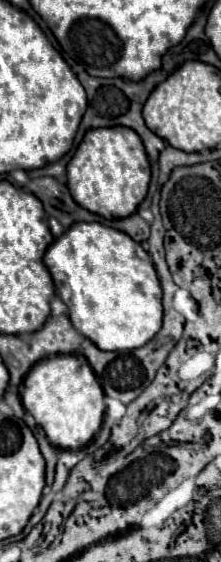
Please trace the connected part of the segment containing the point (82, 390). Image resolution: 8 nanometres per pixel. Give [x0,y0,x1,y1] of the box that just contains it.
[21,354,105,450]

